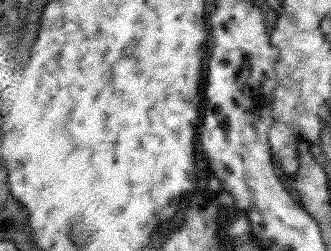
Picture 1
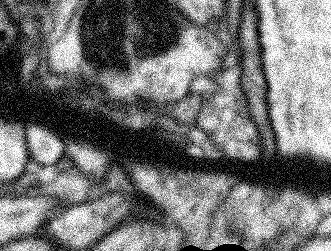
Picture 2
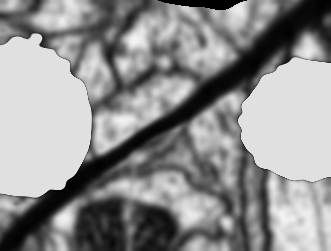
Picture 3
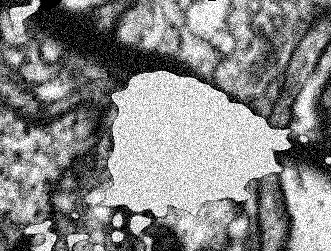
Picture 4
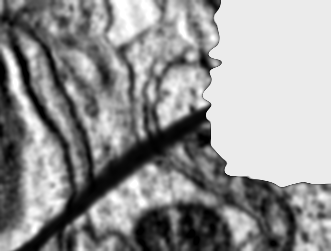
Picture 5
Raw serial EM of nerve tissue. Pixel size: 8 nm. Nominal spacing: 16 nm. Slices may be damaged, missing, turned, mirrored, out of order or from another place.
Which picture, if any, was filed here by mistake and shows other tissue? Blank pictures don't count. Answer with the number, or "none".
1

